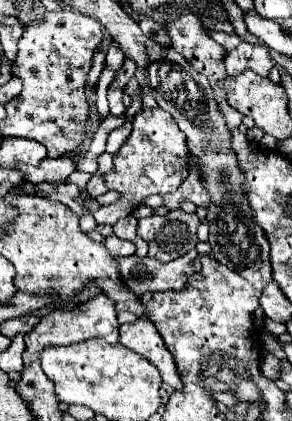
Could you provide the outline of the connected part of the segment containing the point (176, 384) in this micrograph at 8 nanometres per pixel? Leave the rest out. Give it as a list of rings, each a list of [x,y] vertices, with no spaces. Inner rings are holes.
[[[146,317],[136,319],[134,323],[120,325],[118,341],[136,353],[142,353],[142,357],[146,357],[160,371],[162,381],[166,381],[172,389],[176,389],[176,391],[182,389],[182,381],[178,377],[174,359],[172,359],[170,351],[166,349],[156,327]]]

